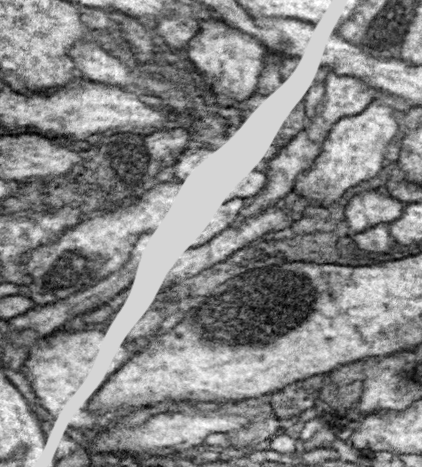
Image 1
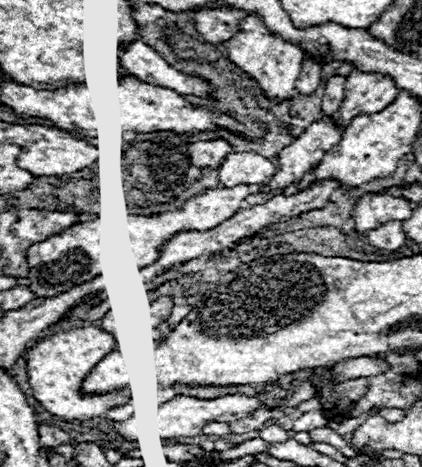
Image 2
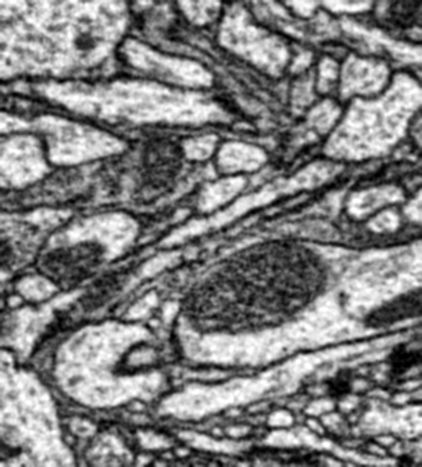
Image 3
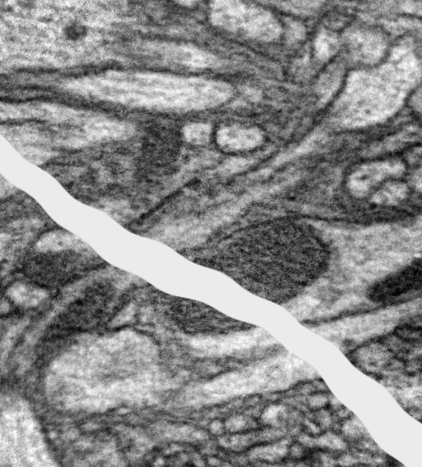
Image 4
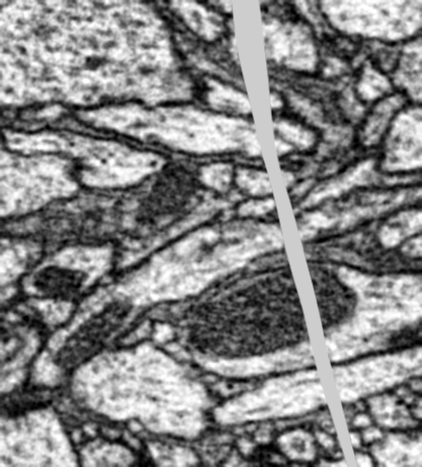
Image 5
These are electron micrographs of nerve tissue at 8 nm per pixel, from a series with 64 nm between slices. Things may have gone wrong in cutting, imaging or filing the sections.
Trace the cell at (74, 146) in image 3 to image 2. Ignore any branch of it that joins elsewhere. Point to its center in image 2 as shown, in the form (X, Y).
(45, 151)

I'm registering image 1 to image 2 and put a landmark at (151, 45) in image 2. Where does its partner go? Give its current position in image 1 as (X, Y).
(112, 51)

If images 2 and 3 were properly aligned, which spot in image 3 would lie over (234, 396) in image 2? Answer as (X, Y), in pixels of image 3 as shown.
(239, 384)

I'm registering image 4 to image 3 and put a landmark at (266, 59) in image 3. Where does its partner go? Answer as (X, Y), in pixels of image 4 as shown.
(260, 37)

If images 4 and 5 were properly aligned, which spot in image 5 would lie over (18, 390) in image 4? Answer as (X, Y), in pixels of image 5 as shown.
(44, 392)

